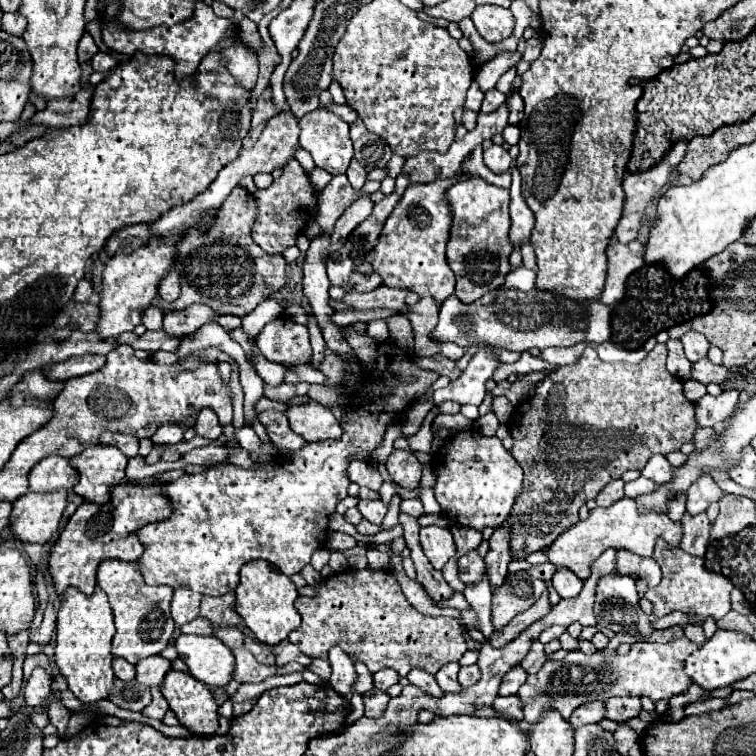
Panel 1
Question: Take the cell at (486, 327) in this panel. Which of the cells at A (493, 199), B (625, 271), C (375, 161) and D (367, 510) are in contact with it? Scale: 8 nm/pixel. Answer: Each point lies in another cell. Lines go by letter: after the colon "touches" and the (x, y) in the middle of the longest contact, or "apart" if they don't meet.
A: touches (485, 293)
B: touches (604, 303)
C: apart
D: apart

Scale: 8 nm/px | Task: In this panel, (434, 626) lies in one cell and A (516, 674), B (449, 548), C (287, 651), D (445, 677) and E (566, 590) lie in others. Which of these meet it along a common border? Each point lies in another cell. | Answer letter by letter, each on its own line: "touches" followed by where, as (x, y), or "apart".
A: apart
B: apart
C: touches (299, 648)
D: touches (445, 664)
E: apart

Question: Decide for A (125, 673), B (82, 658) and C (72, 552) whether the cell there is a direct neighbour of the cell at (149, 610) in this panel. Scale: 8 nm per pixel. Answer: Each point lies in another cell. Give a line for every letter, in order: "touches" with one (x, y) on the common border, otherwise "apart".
A: touches (125, 659)
B: touches (112, 617)
C: touches (111, 558)

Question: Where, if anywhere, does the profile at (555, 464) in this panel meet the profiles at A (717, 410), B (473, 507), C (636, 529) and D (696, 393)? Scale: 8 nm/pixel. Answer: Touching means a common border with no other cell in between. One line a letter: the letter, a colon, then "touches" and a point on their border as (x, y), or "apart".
A: touches (695, 415)
B: touches (522, 482)
C: touches (559, 534)
D: touches (685, 395)

